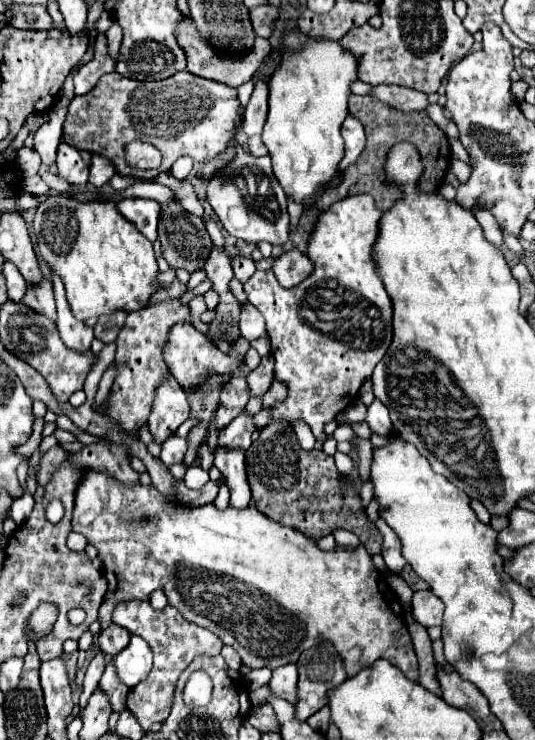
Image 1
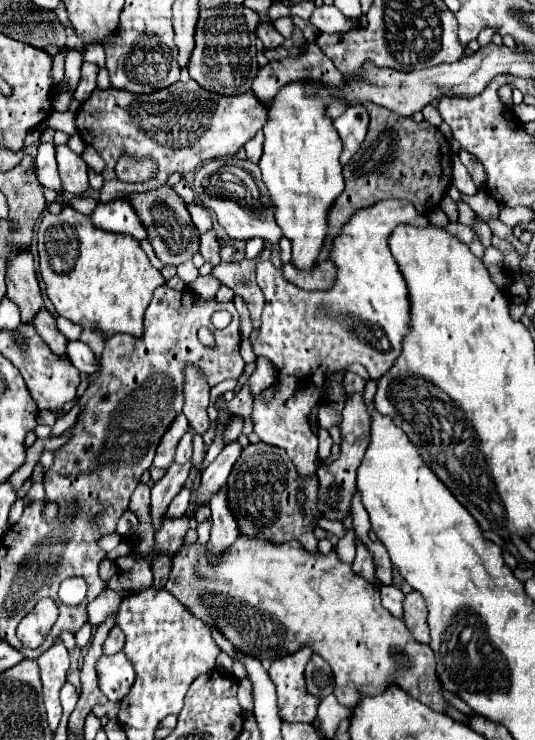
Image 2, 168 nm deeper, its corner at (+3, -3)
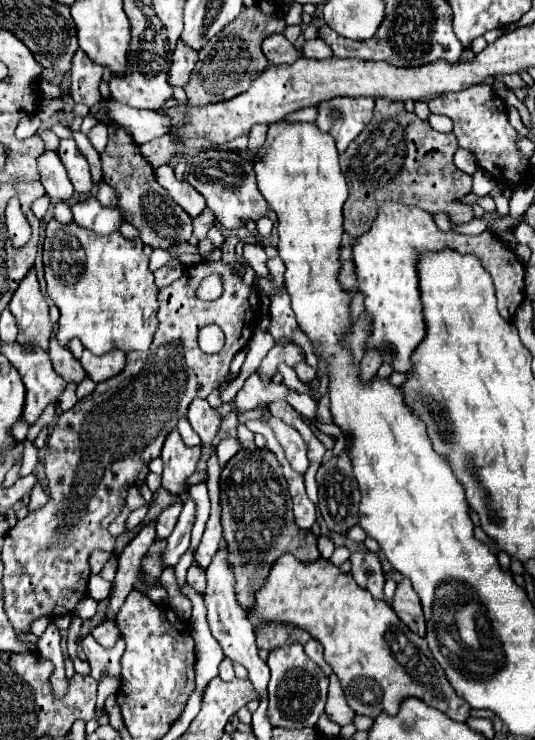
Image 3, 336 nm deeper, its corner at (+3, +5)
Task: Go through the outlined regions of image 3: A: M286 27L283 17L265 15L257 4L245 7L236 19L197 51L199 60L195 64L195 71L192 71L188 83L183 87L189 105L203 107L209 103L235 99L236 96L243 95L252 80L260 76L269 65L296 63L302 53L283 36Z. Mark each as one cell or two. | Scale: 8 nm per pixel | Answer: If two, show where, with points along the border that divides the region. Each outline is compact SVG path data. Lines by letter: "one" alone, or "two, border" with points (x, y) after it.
A: two, border (281, 33), (274, 32), (270, 34), (260, 45), (261, 51), (269, 64)

